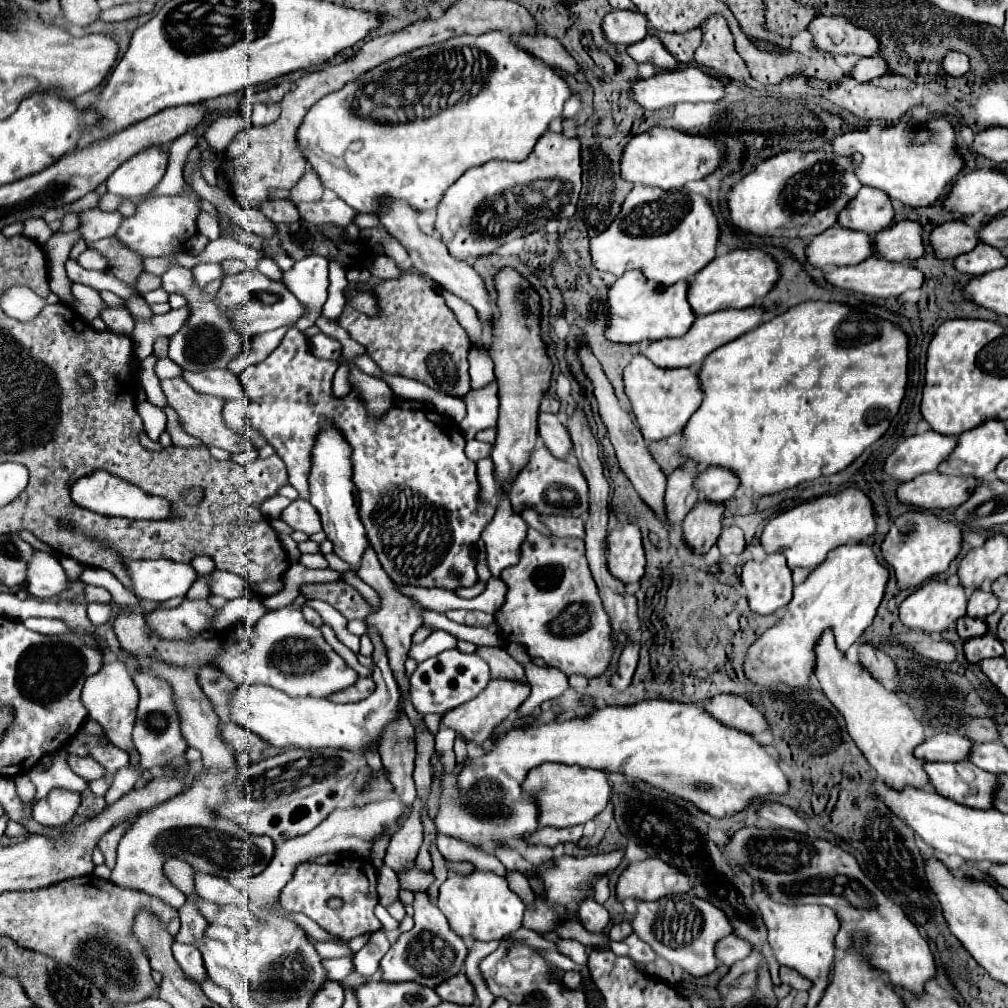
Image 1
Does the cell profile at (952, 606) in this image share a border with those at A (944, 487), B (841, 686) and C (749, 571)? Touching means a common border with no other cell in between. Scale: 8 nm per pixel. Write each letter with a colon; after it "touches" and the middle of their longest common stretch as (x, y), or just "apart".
A: apart
B: apart
C: apart

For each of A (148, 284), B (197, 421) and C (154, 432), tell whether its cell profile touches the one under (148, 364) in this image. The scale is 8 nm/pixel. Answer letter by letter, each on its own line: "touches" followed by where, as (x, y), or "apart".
A: apart
B: touches (163, 393)
C: touches (153, 404)

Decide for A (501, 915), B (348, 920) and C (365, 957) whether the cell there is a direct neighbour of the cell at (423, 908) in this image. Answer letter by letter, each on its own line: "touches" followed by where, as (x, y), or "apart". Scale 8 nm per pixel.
A: touches (450, 924)
B: apart
C: touches (384, 955)

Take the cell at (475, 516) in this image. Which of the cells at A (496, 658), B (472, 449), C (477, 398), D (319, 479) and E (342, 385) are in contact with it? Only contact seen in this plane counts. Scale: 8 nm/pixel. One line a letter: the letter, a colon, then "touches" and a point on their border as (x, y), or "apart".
A: apart
B: touches (466, 454)
C: touches (462, 432)
D: touches (350, 476)
E: touches (331, 386)

